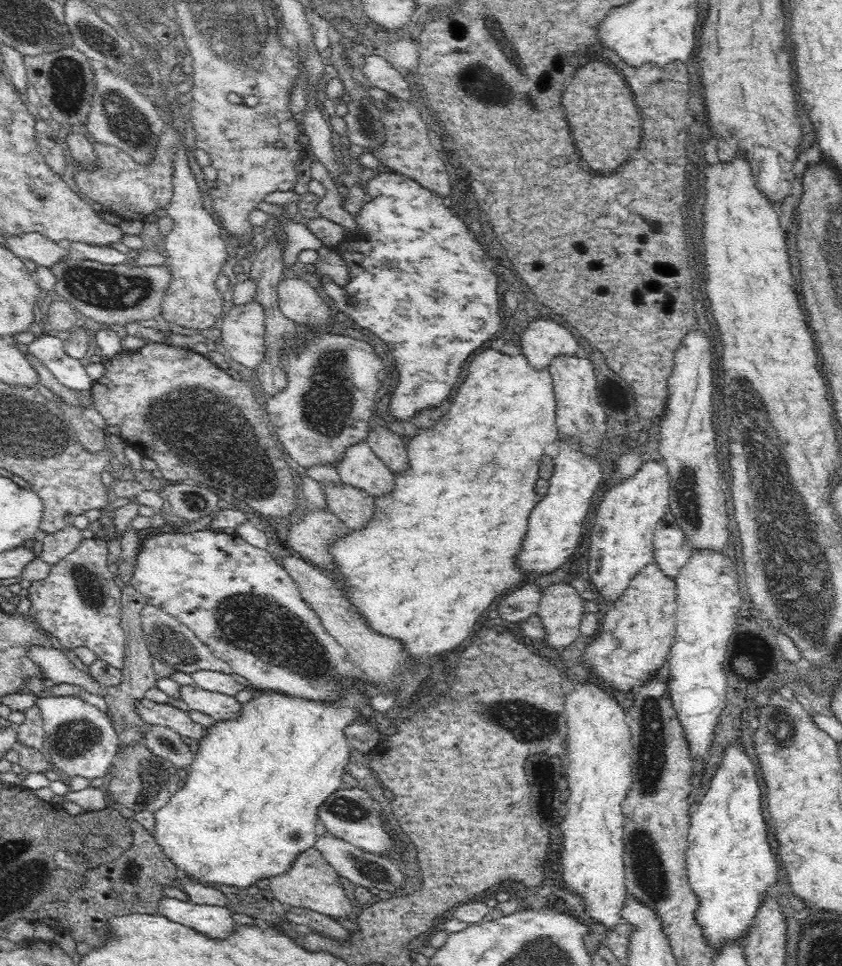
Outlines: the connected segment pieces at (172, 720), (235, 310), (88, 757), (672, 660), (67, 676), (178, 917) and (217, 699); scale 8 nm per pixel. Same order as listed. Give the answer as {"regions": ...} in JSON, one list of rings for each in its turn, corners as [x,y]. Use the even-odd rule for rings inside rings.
{"regions":[[[[146,698],[134,702],[133,708],[145,726],[160,726],[174,730],[180,736],[194,738],[196,742],[206,736],[209,731],[209,729],[194,722],[186,711],[176,709],[168,704],[156,704],[156,702]]],[[[246,300],[246,304],[233,304],[228,315],[223,316],[222,329],[222,352],[226,358],[232,358],[238,368],[257,369],[264,356],[266,356],[266,340],[263,339],[264,319],[266,308],[262,307],[262,300]]],[[[74,696],[40,698],[36,700],[44,716],[44,747],[52,757],[52,767],[68,776],[82,776],[89,780],[103,778],[113,768],[119,750],[119,735],[113,727],[110,716],[97,706],[83,702]]],[[[714,551],[694,552],[687,560],[686,568],[675,578],[677,608],[675,610],[676,634],[670,648],[667,687],[669,699],[685,732],[686,741],[697,764],[695,773],[697,789],[702,777],[702,766],[710,758],[710,749],[726,706],[729,653],[728,642],[732,628],[736,628],[736,614],[742,606],[738,594],[738,574],[732,570],[730,558]]],[[[50,647],[29,648],[28,655],[42,670],[44,678],[52,680],[56,685],[72,684],[81,686],[88,693],[105,697],[105,690],[88,674],[81,672],[70,662],[66,655]]],[[[162,897],[159,901],[156,914],[193,928],[210,938],[226,938],[236,924],[232,919],[232,912],[224,906],[195,904],[190,900],[171,897]]],[[[196,685],[181,686],[180,699],[190,709],[202,712],[217,721],[234,720],[240,716],[241,706],[234,697],[221,694],[220,692],[209,692]]]]}

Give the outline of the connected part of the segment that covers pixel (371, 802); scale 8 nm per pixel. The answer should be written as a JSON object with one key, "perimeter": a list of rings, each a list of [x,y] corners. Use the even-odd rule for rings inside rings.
{"perimeter":[[[362,786],[346,787],[333,792],[319,808],[318,821],[324,824],[332,836],[336,836],[354,846],[380,855],[390,850],[394,842],[388,837],[378,817],[378,804]]]}

